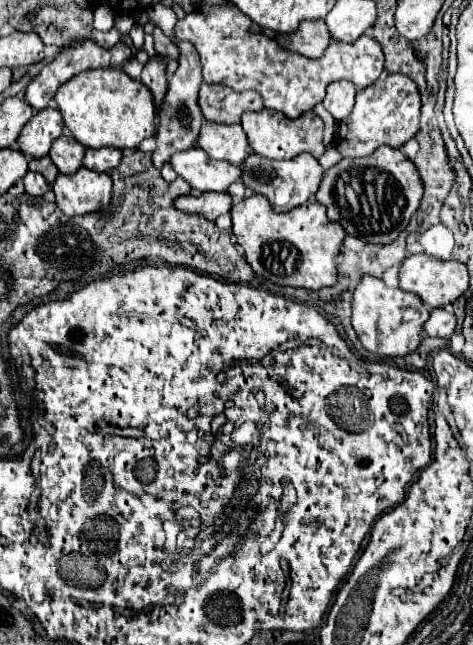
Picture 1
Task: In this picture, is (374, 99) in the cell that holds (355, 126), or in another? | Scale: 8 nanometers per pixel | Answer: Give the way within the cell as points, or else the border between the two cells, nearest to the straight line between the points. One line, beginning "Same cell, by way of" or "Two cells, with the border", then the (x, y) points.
Same cell, by way of (360, 110)

